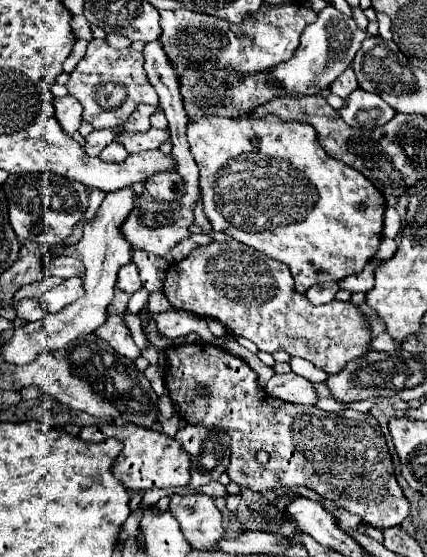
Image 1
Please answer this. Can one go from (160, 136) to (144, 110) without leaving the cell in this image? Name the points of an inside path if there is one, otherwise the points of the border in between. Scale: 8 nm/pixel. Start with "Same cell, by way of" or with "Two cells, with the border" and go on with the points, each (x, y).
Two cells, with the border (119, 131), (126, 132), (128, 134), (144, 133), (145, 131), (148, 131), (151, 127)

